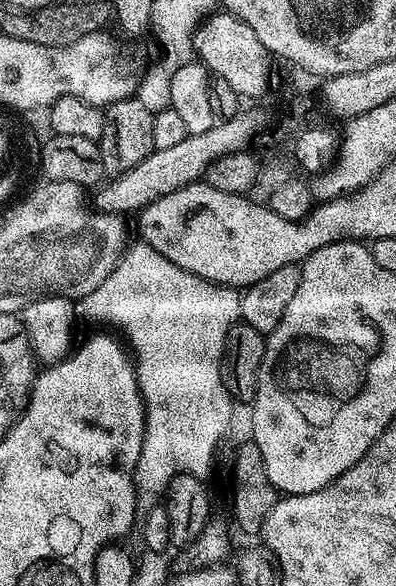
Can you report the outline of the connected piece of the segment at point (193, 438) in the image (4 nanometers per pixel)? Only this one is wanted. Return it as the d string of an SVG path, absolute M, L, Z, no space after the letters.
M143 242L137 243L137 248L129 247L125 251L123 258L118 262L118 266L110 274L110 278L106 278L106 282L102 282L102 286L98 286L98 290L94 290L90 294L86 294L83 300L79 301L78 308L88 320L93 320L96 324L109 324L123 339L128 339L127 347L130 349L131 355L134 357L134 367L136 370L136 386L140 390L140 396L144 400L144 441L142 442L142 454L136 463L136 498L141 509L157 507L156 500L165 495L168 490L168 484L179 474L179 472L191 472L192 475L201 478L207 477L207 472L212 468L212 459L216 456L216 447L220 444L220 439L228 432L228 427L232 424L232 407L234 401L232 395L226 390L224 379L220 373L220 360L224 356L224 343L226 342L226 334L231 330L232 325L240 320L240 298L241 293L234 288L226 288L211 284L209 280L198 278L194 274L190 274L162 254L158 254L158 250L154 250L148 244Z

